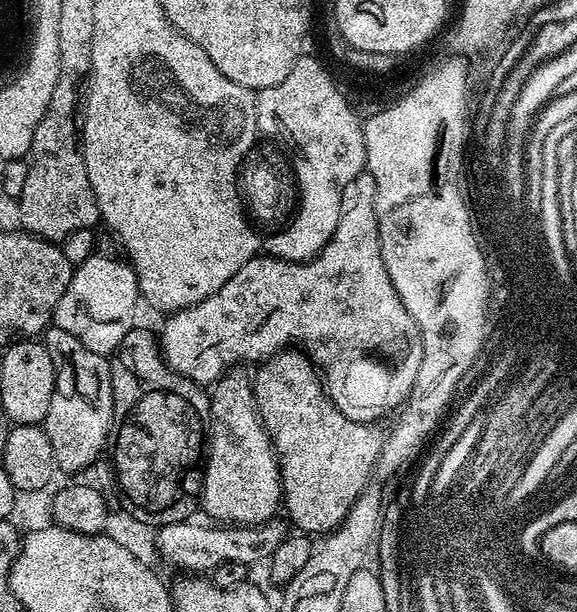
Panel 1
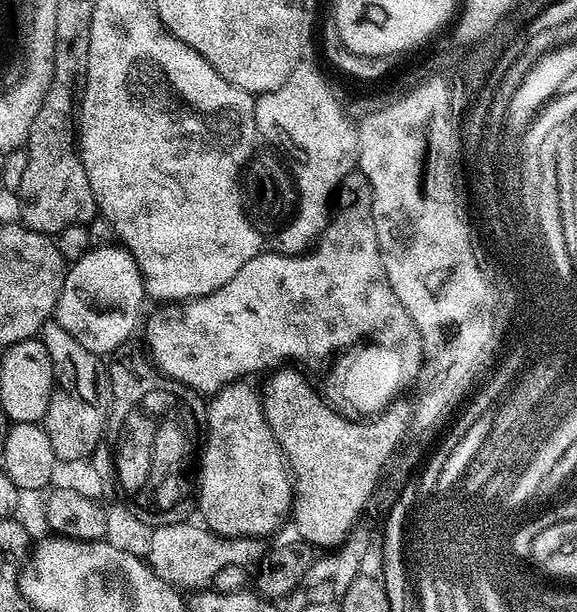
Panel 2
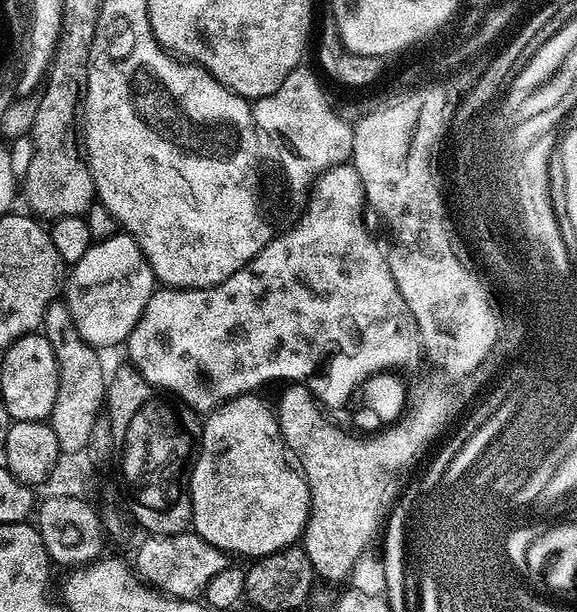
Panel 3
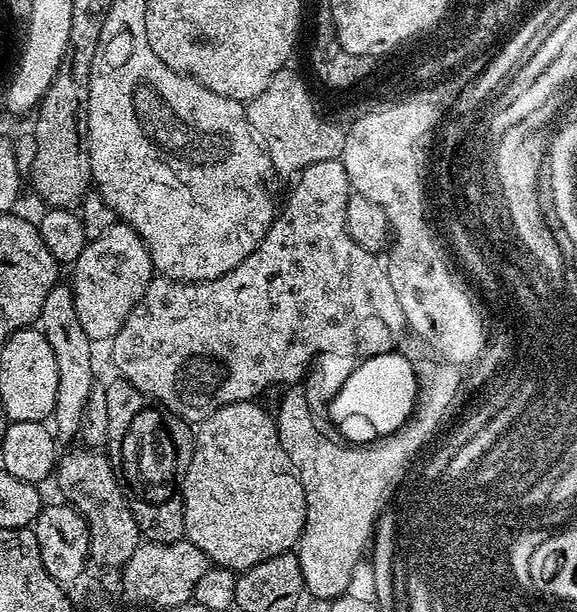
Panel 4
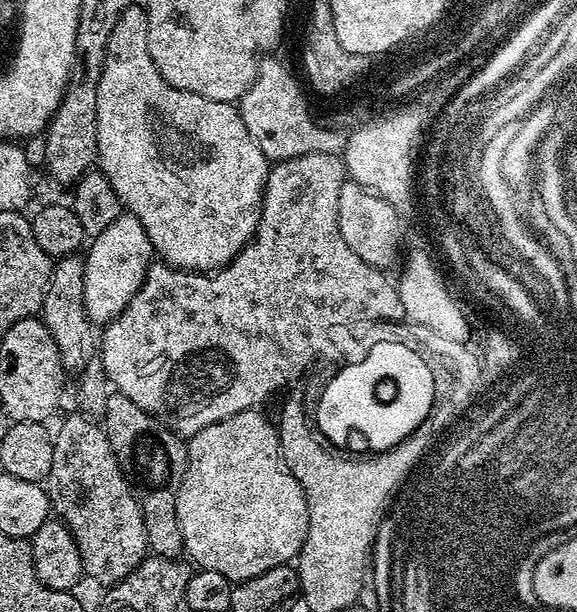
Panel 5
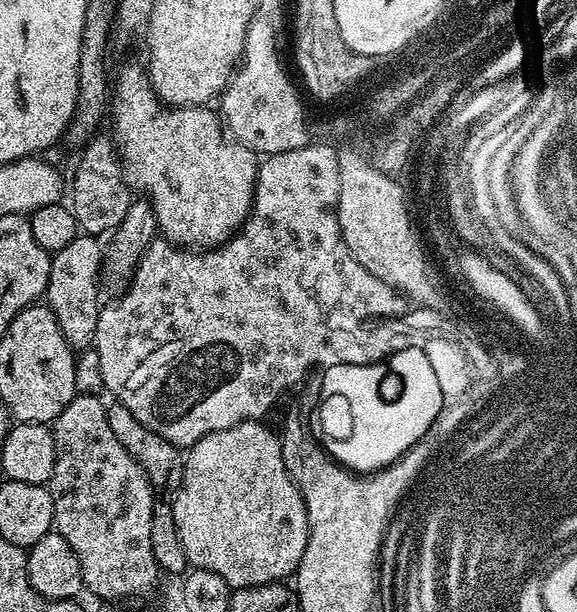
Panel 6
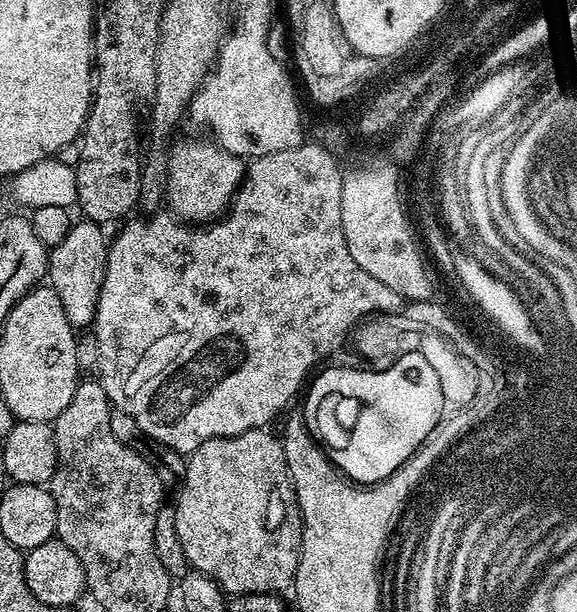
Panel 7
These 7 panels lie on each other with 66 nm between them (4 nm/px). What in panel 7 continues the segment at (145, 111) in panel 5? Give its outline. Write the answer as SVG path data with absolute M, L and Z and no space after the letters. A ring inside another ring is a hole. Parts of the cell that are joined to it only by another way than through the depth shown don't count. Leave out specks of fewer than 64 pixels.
M211 139L180 140L171 145L166 204L179 219L200 226L221 215L232 203L236 189L244 178L246 164Z

